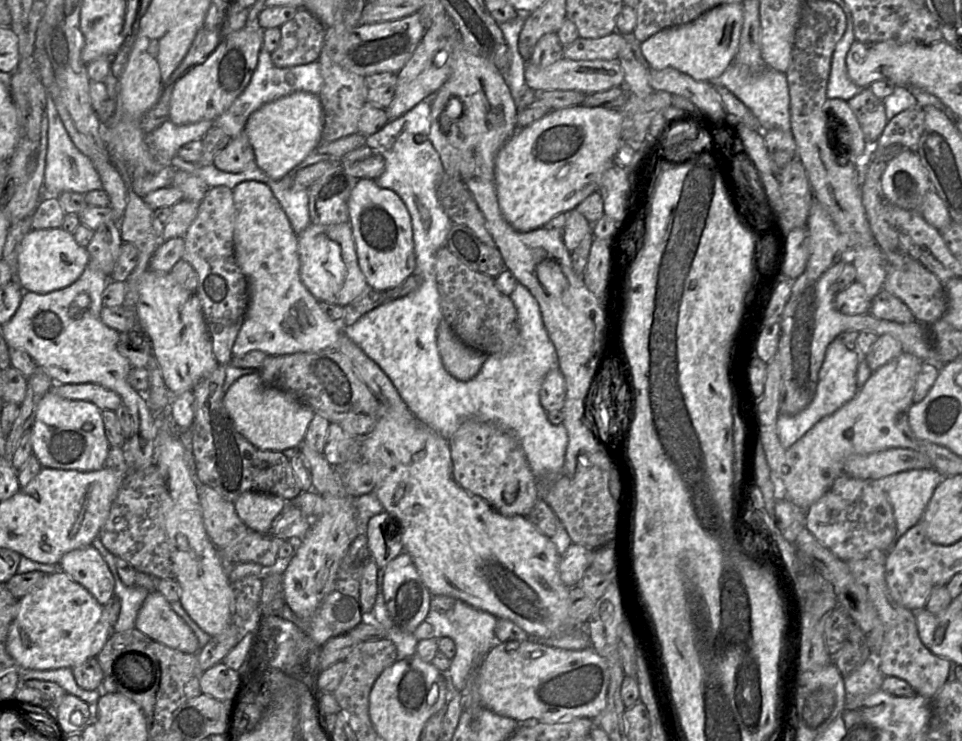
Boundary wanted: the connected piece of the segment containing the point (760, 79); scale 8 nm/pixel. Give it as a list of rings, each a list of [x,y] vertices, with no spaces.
[[[733,61],[723,74],[713,81],[713,85],[721,85],[736,96],[758,119],[762,131],[791,131],[790,94],[785,73],[768,67],[760,72],[752,72],[748,67]]]

